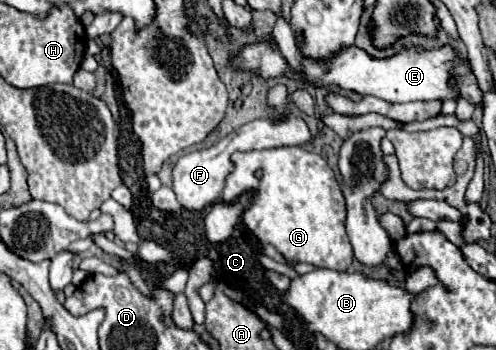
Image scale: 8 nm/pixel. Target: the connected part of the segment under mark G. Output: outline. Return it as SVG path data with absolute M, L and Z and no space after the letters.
M285 146L273 150L253 150L253 152L235 152L231 156L235 170L227 178L223 200L233 202L243 192L255 190L251 206L243 212L245 226L259 238L261 244L275 246L287 260L307 262L315 268L329 268L345 272L353 262L353 248L345 234L345 198L333 176L329 164L315 152L305 146Z

